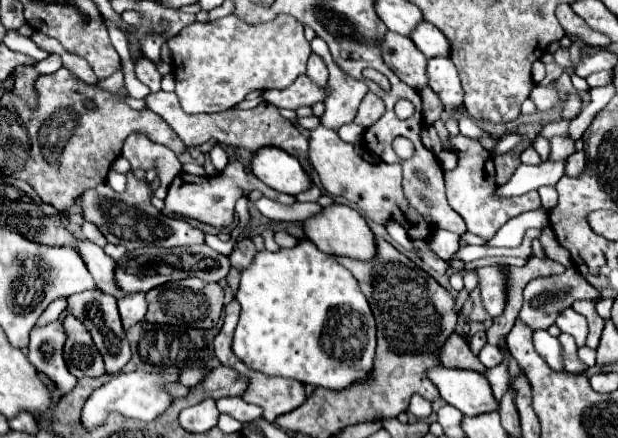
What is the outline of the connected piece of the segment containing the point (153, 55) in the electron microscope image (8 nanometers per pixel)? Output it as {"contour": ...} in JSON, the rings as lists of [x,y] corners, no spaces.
{"contour":[[[151,33],[149,37],[141,39],[139,43],[141,43],[141,49],[143,49],[143,55],[145,55],[147,59],[157,63],[161,60],[161,45],[163,45],[165,41],[167,41],[167,39],[165,39],[165,35],[159,35],[159,33]]]}

